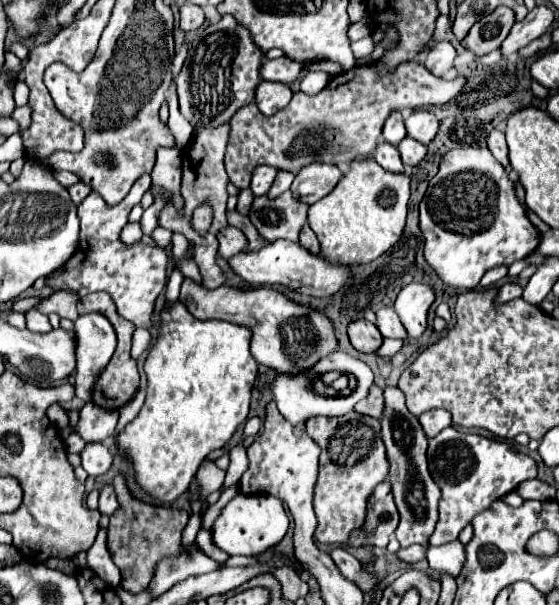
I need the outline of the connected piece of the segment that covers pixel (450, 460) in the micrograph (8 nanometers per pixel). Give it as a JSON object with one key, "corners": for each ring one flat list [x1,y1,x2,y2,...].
{"corners":[[445,428,429,440,427,458,429,472,435,484,441,488,439,522,429,540,431,546,441,546,455,540,475,514,487,510,487,506,491,506,495,500,515,490,519,482,537,476,537,464,529,454,505,442,475,434,463,434,455,428]]}

